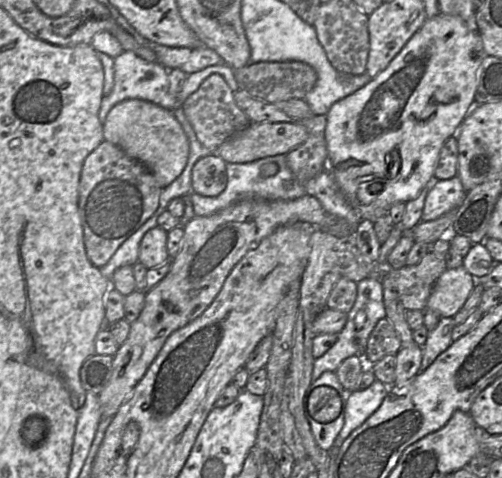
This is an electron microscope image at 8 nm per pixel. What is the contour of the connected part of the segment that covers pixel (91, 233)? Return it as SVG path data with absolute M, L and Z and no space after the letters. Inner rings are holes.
M106 140L85 158L78 187L78 211L86 255L95 267L106 265L118 248L151 218L159 207L163 189L146 165Z

